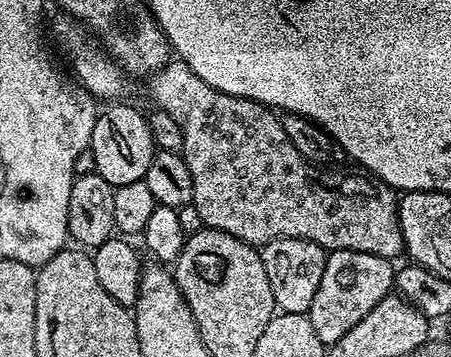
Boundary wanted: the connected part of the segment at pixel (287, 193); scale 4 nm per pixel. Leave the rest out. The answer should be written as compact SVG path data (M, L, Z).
M177 57L172 58L166 67L161 68L161 70L150 76L149 83L151 83L151 95L155 98L154 106L158 110L169 113L169 117L173 117L173 121L177 121L177 125L181 129L183 160L185 165L189 165L189 173L193 176L193 197L191 198L191 203L197 209L197 213L201 213L201 221L204 227L212 227L221 233L229 233L229 237L237 237L256 249L261 249L266 243L274 239L297 237L298 239L313 241L317 245L321 245L328 253L332 251L373 253L377 257L392 261L398 260L398 255L402 256L404 254L403 234L399 224L399 199L395 188L390 187L388 183L382 183L379 179L366 173L350 175L347 171L331 171L335 169L328 169L326 166L309 162L305 157L301 157L301 153L297 153L297 149L293 149L293 141L289 141L289 137L285 133L282 118L272 108L266 107L264 103L258 103L252 99L221 93L217 89L213 89L213 85L205 85L205 81L201 81L201 77L197 77L197 73L193 73L193 69L189 69L189 65L185 65Z

